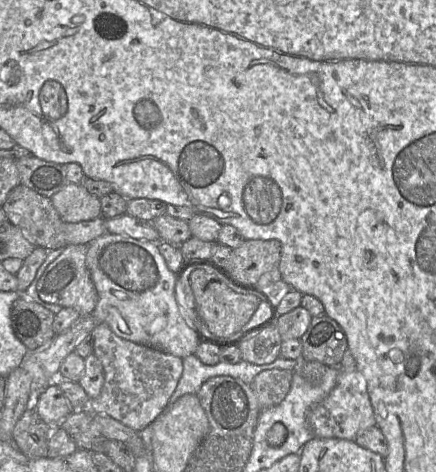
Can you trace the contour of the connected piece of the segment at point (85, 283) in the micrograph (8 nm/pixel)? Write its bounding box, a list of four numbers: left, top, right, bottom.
[37,244,98,316]

